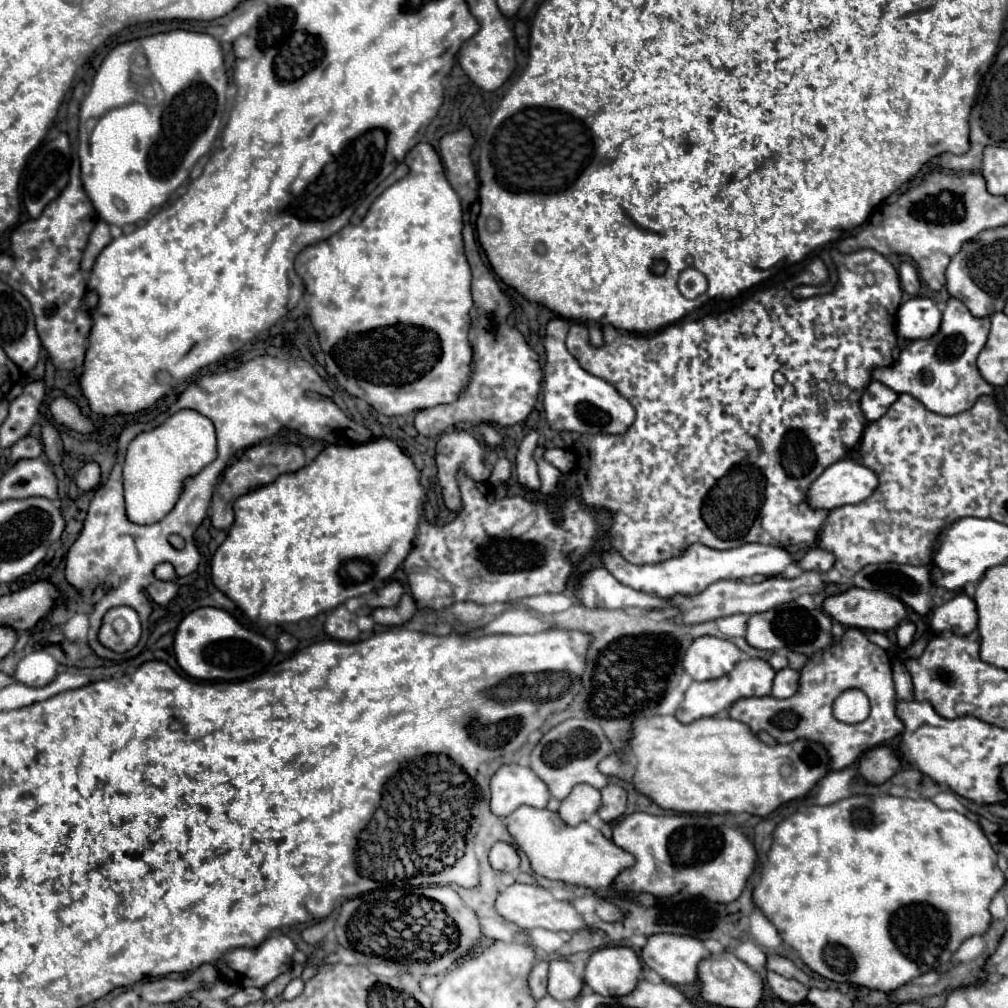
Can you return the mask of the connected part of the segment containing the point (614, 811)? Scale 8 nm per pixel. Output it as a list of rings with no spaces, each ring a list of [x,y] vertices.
[[[609,784],[607,788],[601,790],[603,796],[603,804],[599,808],[599,816],[605,822],[613,822],[617,818],[621,818],[627,810],[627,790],[619,784]]]

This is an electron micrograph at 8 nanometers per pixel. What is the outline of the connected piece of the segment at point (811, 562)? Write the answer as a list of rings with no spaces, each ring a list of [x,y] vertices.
[[[813,548],[799,560],[799,566],[803,570],[817,570],[817,572],[827,572],[833,568],[833,564],[835,564],[835,556],[823,548]]]

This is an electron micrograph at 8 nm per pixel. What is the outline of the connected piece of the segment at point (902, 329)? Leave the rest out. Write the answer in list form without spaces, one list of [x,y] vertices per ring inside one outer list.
[[[911,298],[897,314],[897,334],[905,340],[925,340],[939,330],[941,312],[929,298]]]

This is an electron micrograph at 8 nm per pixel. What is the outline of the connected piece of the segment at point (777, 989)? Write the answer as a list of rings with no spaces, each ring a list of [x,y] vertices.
[[[769,972],[767,974],[767,984],[771,986],[771,990],[783,1000],[783,1002],[789,1002],[789,1004],[803,1004],[805,998],[807,998],[807,992],[809,988],[803,986],[801,982],[797,980],[791,980],[791,978],[785,978],[777,972]]]

